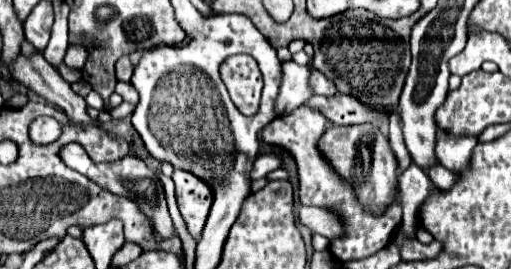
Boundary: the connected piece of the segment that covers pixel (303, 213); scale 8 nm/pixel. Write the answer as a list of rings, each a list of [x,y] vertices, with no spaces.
[[[299,207],[299,221],[313,233],[321,233],[327,239],[331,239],[331,237],[335,237],[335,233],[339,233],[339,221],[335,221],[335,217],[331,217],[331,213],[323,213],[323,209]]]

